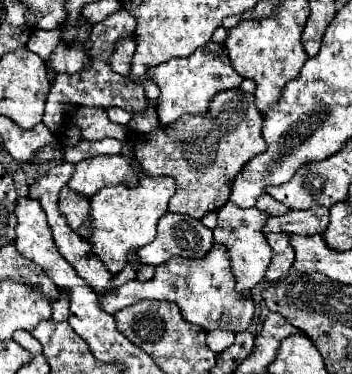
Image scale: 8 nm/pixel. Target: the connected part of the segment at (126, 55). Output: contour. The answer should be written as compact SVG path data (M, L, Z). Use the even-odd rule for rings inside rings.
M125 38L117 42L115 52L111 56L111 66L113 70L117 70L119 74L129 76L129 66L131 66L131 50L135 50L135 38Z

